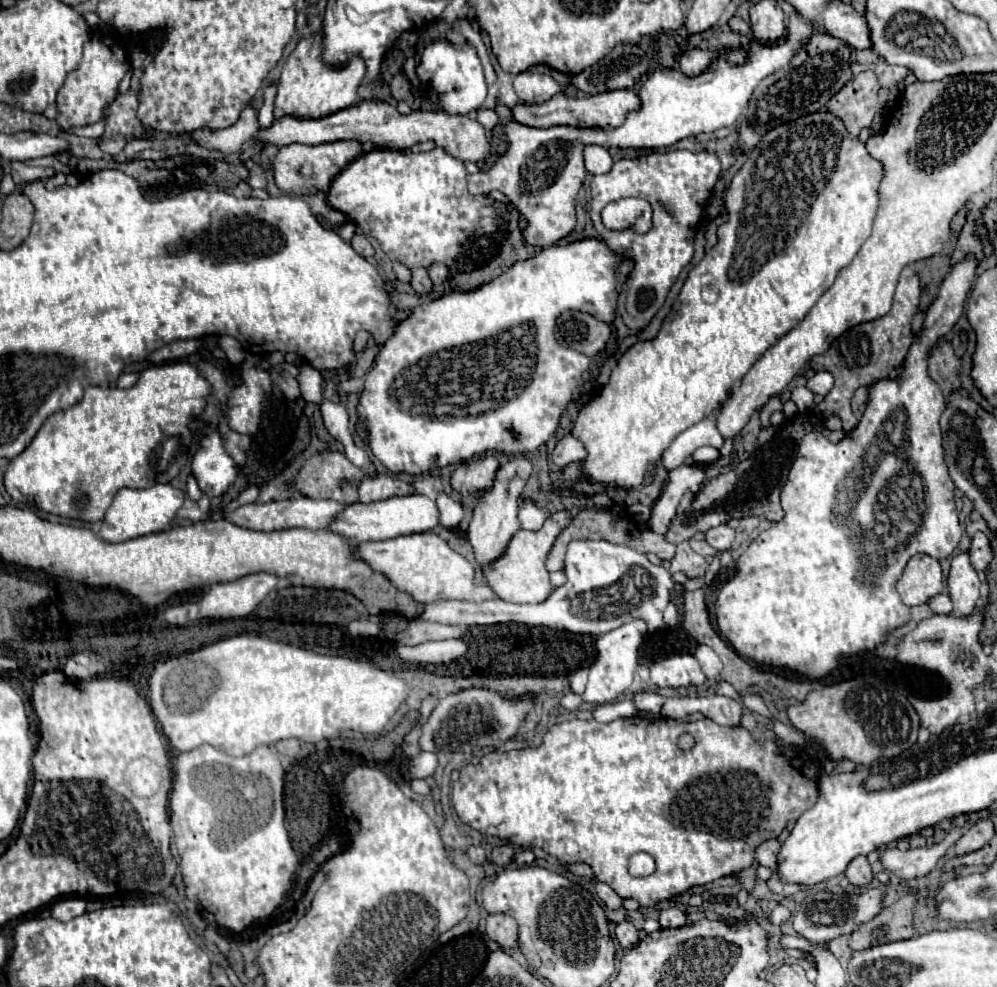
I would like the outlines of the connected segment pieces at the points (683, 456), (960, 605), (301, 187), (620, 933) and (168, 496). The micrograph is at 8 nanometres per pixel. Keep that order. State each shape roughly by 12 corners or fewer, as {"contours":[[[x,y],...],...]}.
{"contours":[[[721,409],[683,431],[663,455],[667,471],[703,445],[721,447]],[[969,553],[951,559],[947,577],[951,617],[963,619],[979,599]],[[359,141],[285,145],[275,183],[293,195],[327,191]],[[631,921],[615,929],[621,947],[633,947],[639,941]],[[169,483],[121,489],[99,537],[165,531],[185,493]]]}

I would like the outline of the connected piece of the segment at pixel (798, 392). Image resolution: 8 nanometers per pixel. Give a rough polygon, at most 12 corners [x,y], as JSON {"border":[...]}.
{"border":[[807,387],[791,391],[791,401],[801,413],[815,407]]}

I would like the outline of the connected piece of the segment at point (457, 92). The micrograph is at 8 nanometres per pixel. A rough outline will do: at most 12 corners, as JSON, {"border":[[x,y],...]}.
{"border":[[431,41],[415,73],[449,115],[487,97],[483,65],[469,43]]}

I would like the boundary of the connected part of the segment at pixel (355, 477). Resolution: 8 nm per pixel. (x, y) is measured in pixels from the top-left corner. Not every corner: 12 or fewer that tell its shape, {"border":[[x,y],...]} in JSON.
{"border":[[343,453],[313,455],[295,489],[357,503],[363,473]]}

